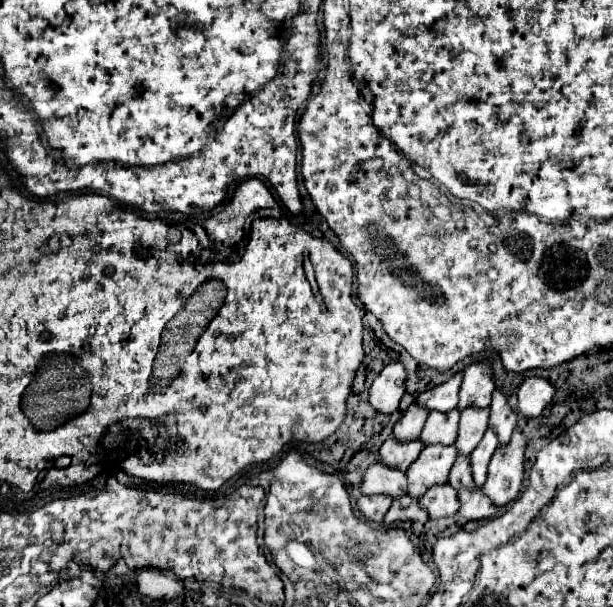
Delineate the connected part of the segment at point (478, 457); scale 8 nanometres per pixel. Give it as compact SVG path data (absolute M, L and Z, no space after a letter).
M489 428L483 436L483 440L479 442L479 446L471 452L469 460L471 460L471 472L473 472L473 480L477 486L483 486L485 484L485 478L487 478L487 466L489 466L489 460L497 448L497 436L495 432Z

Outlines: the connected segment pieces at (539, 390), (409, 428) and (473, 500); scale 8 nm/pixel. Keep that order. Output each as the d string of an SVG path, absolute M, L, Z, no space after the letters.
M527 378L517 392L517 414L537 418L541 410L551 402L555 388L543 378Z
M417 404L409 406L407 412L401 416L401 420L393 428L393 438L395 440L415 440L419 438L419 432L427 420L429 412Z
M481 488L461 490L457 498L461 500L461 508L457 512L457 518L481 522L481 520L489 520L491 516L497 514L497 508L489 502L487 496L481 494Z

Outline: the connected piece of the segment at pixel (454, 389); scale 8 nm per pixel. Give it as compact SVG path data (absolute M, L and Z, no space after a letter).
M455 374L451 380L443 382L441 386L435 386L433 390L427 390L417 396L417 404L437 410L437 412L451 412L459 402L459 386L461 386L461 374Z

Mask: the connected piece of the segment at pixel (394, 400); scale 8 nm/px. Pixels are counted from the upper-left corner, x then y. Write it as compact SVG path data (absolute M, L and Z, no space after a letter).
M387 364L369 390L369 404L381 414L393 414L399 408L399 400L405 392L405 370L403 364Z

